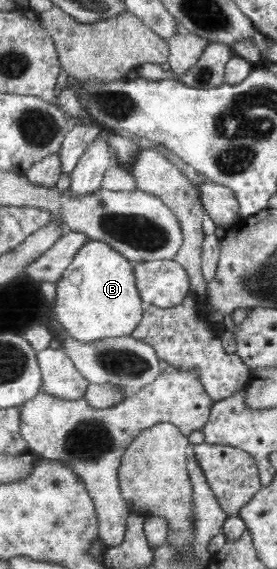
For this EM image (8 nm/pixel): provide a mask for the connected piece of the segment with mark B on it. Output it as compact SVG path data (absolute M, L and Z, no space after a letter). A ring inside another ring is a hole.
M89 240L55 282L55 304L49 317L73 340L89 344L105 337L131 336L144 314L132 262L103 241Z

